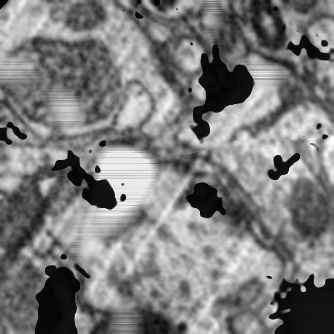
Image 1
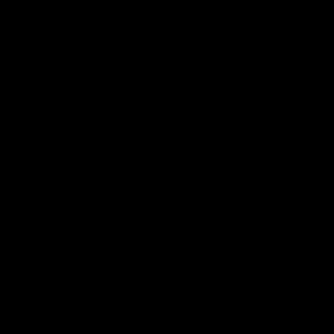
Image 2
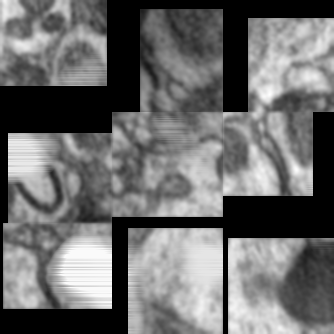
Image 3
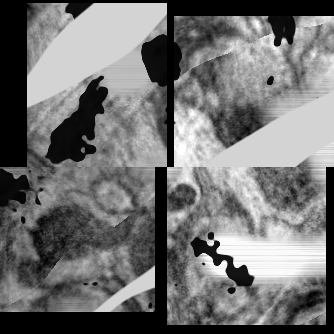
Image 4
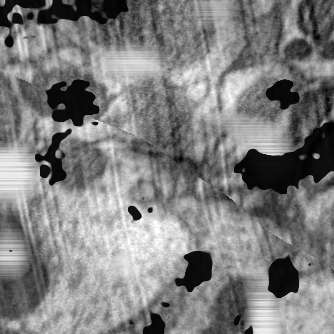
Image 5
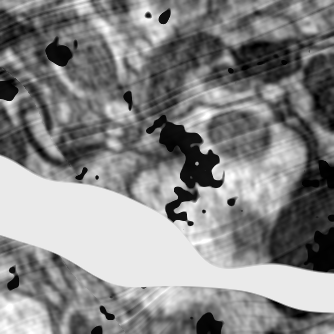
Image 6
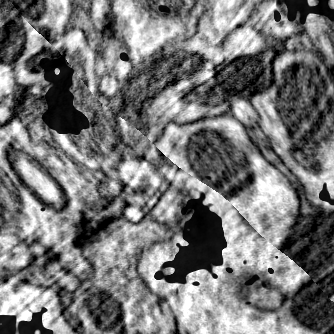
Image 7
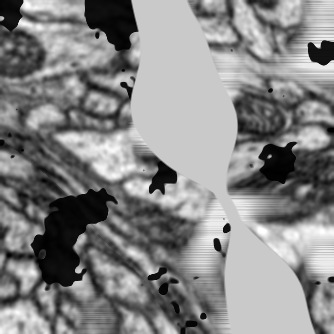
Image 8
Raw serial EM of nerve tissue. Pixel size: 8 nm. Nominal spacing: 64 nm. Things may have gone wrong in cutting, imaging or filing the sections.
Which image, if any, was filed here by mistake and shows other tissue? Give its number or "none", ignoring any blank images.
8

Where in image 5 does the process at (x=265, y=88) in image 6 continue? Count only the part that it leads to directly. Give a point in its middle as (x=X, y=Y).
(x=43, y=126)

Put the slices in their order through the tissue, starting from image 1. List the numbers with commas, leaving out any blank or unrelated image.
1, 4, 5, 3, 6, 7

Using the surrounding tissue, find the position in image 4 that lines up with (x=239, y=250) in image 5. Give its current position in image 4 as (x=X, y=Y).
(x=255, y=72)

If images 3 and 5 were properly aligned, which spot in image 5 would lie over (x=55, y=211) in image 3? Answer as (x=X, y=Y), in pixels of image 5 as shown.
(x=305, y=197)

